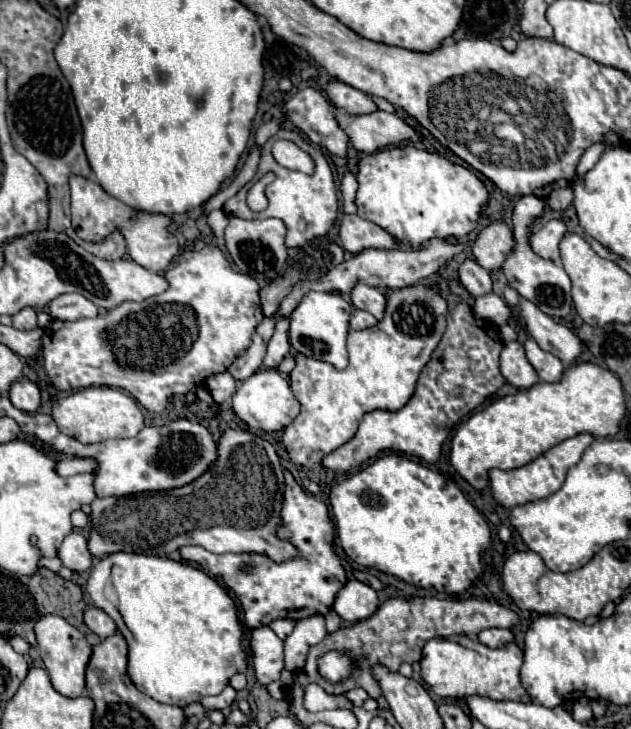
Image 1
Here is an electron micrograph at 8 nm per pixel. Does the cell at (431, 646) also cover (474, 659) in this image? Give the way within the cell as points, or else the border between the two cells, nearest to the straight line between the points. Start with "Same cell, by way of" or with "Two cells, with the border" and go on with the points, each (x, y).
Same cell, by way of (462, 658)

